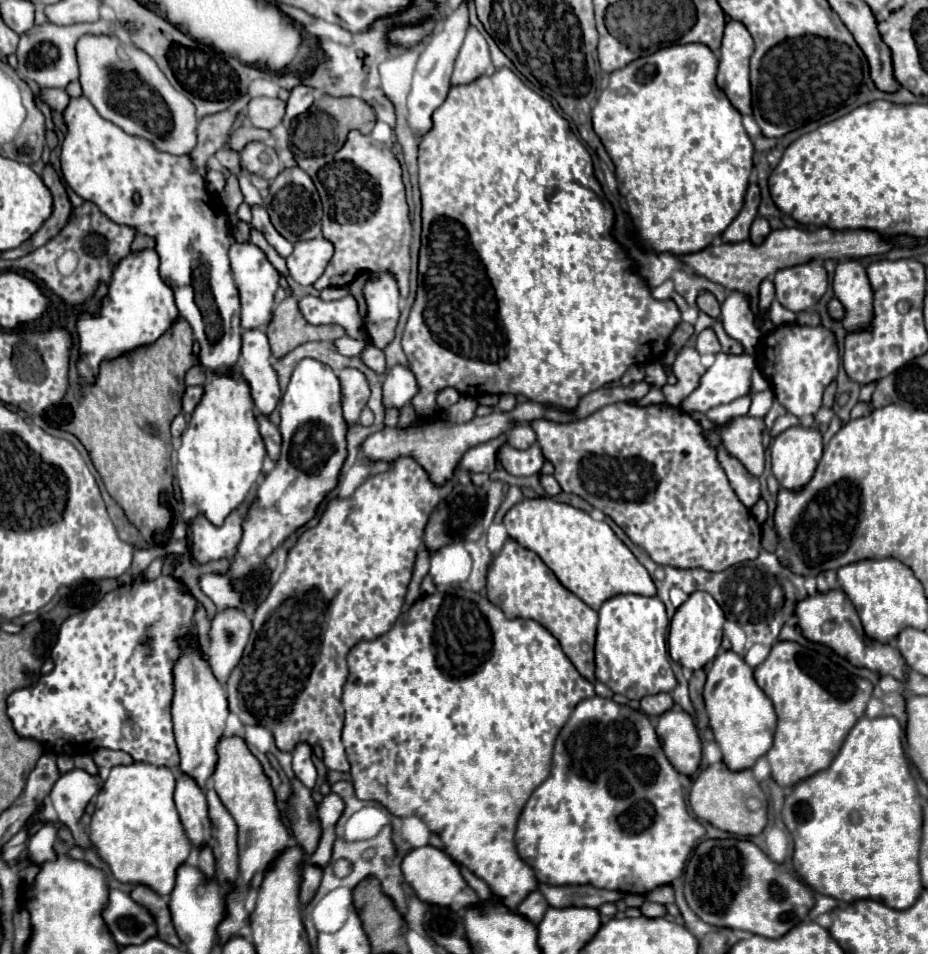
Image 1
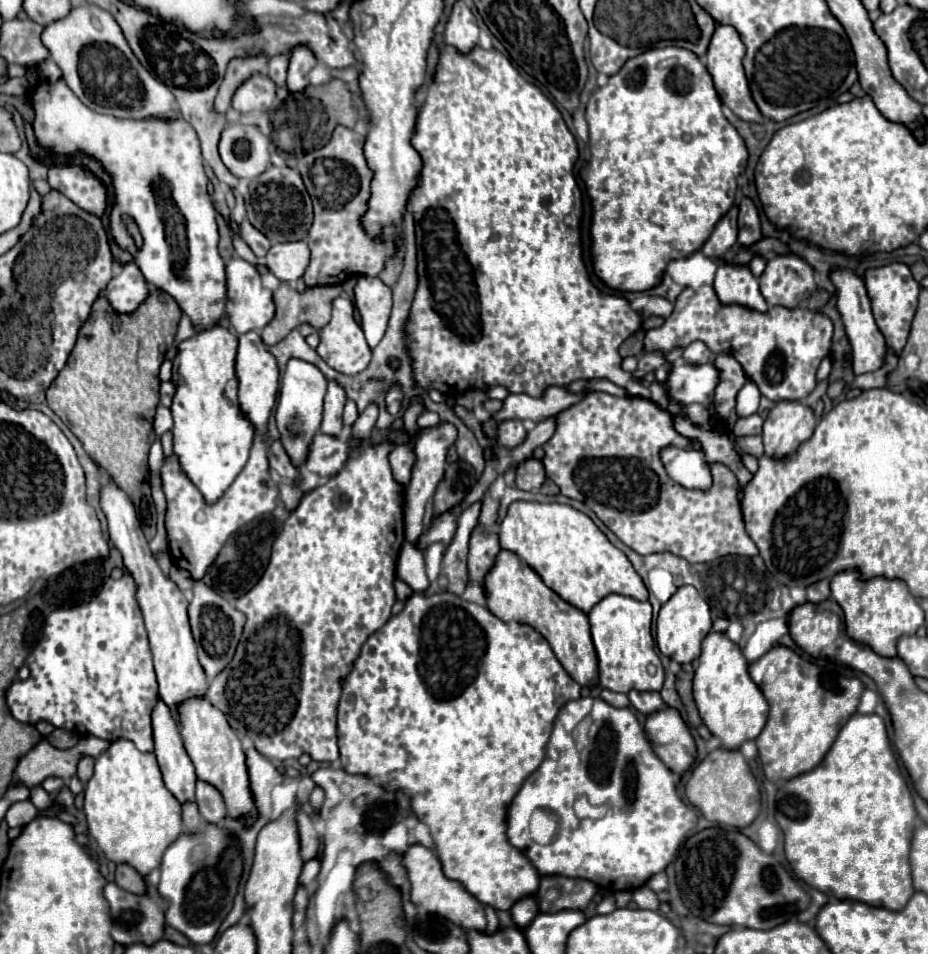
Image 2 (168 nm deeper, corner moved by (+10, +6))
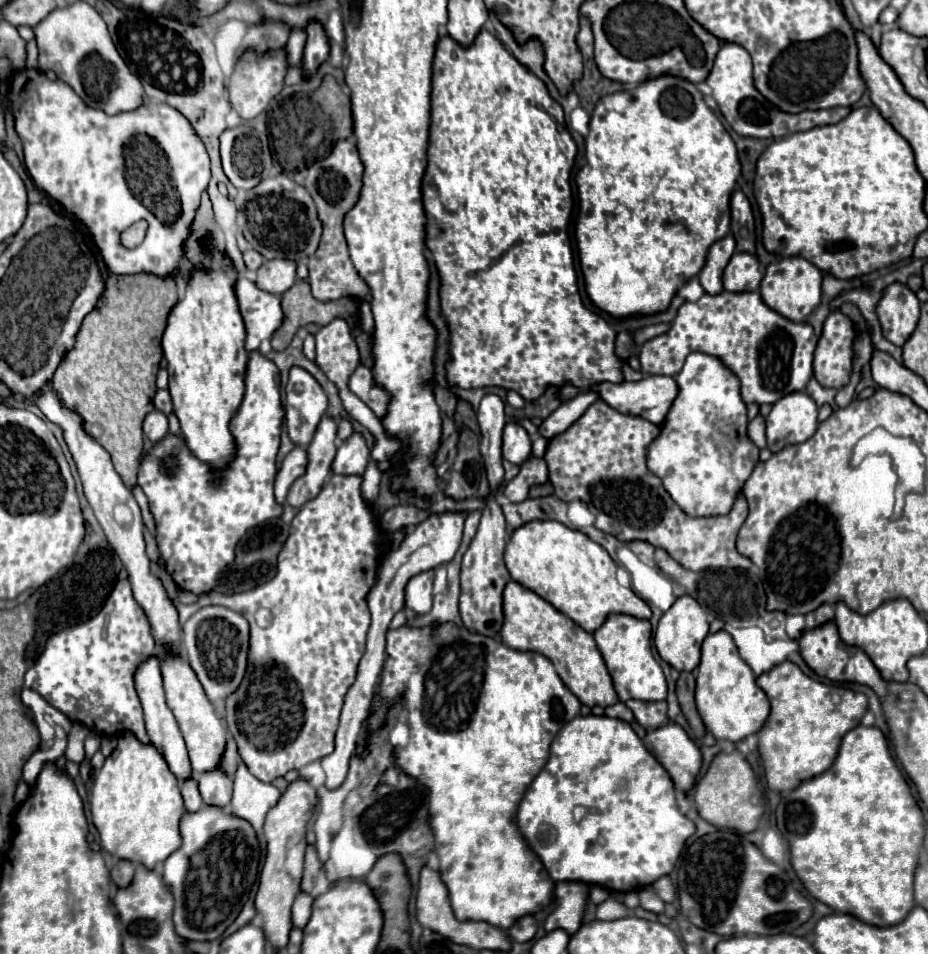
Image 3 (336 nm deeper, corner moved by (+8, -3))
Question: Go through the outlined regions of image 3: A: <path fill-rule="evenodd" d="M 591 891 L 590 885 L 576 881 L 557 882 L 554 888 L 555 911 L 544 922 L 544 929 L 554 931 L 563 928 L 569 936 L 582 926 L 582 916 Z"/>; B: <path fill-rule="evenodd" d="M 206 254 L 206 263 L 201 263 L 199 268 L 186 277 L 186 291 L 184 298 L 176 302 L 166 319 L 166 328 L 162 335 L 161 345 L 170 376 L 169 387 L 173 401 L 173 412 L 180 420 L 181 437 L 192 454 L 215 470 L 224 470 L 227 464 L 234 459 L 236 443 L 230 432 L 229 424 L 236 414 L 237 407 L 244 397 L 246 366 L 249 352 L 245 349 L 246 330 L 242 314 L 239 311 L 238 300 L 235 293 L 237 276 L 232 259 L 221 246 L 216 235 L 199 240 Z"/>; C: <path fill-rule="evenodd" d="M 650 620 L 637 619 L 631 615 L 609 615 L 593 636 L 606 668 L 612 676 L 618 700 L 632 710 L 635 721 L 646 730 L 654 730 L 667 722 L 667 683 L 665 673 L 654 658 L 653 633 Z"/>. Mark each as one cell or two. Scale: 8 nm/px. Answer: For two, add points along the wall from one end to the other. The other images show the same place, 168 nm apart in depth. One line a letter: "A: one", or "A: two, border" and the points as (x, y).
A: one
B: one
C: two, border (665, 700), (648, 701), (630, 698), (624, 702)

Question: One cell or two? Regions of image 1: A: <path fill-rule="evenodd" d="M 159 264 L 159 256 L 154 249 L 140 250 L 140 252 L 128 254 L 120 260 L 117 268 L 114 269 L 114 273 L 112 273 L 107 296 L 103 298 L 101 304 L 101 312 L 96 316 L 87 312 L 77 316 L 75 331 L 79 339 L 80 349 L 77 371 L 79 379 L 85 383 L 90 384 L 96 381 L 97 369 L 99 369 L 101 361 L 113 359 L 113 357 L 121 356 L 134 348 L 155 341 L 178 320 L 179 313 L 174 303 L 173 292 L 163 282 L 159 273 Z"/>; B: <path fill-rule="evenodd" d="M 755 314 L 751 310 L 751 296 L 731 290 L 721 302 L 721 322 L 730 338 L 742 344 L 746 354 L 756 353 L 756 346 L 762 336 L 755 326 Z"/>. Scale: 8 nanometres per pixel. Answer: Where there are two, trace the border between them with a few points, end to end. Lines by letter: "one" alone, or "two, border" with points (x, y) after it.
A: one
B: one

